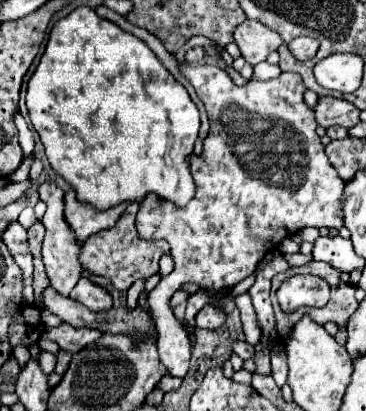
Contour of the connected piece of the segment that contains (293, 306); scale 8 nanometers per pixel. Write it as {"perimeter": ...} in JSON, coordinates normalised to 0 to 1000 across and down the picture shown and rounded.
{"perimeter":[[[798,672],[754,710],[770,759],[792,764],[825,745],[885,749],[902,720],[902,696],[869,672]]]}

